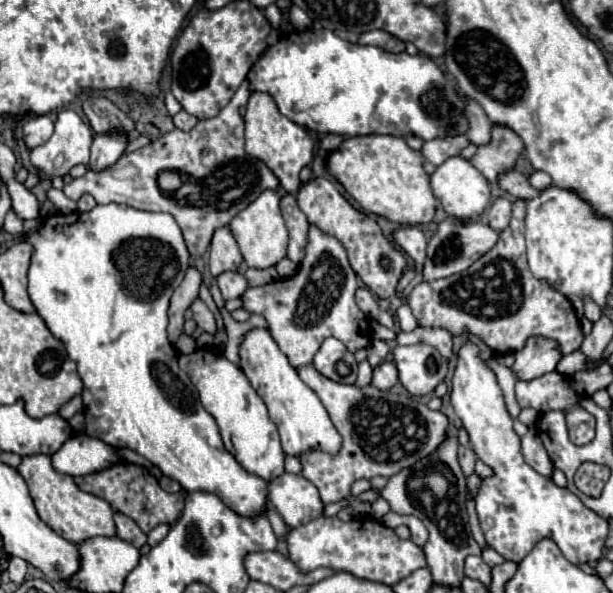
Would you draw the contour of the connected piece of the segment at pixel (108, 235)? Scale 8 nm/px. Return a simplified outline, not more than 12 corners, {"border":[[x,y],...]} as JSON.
{"border":[[55,213],[29,299],[85,433],[263,513],[167,339],[173,215]]}

